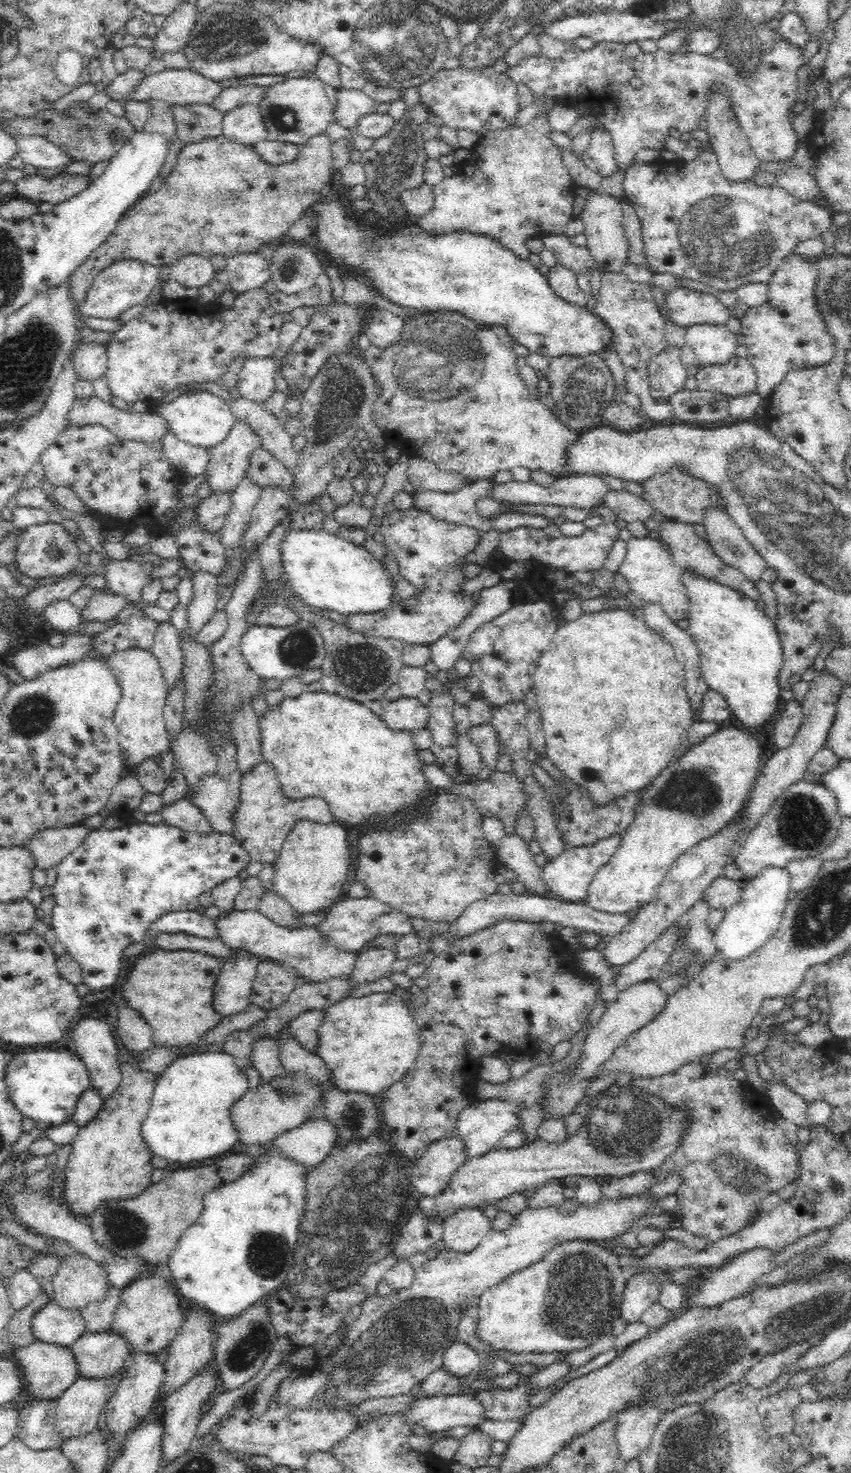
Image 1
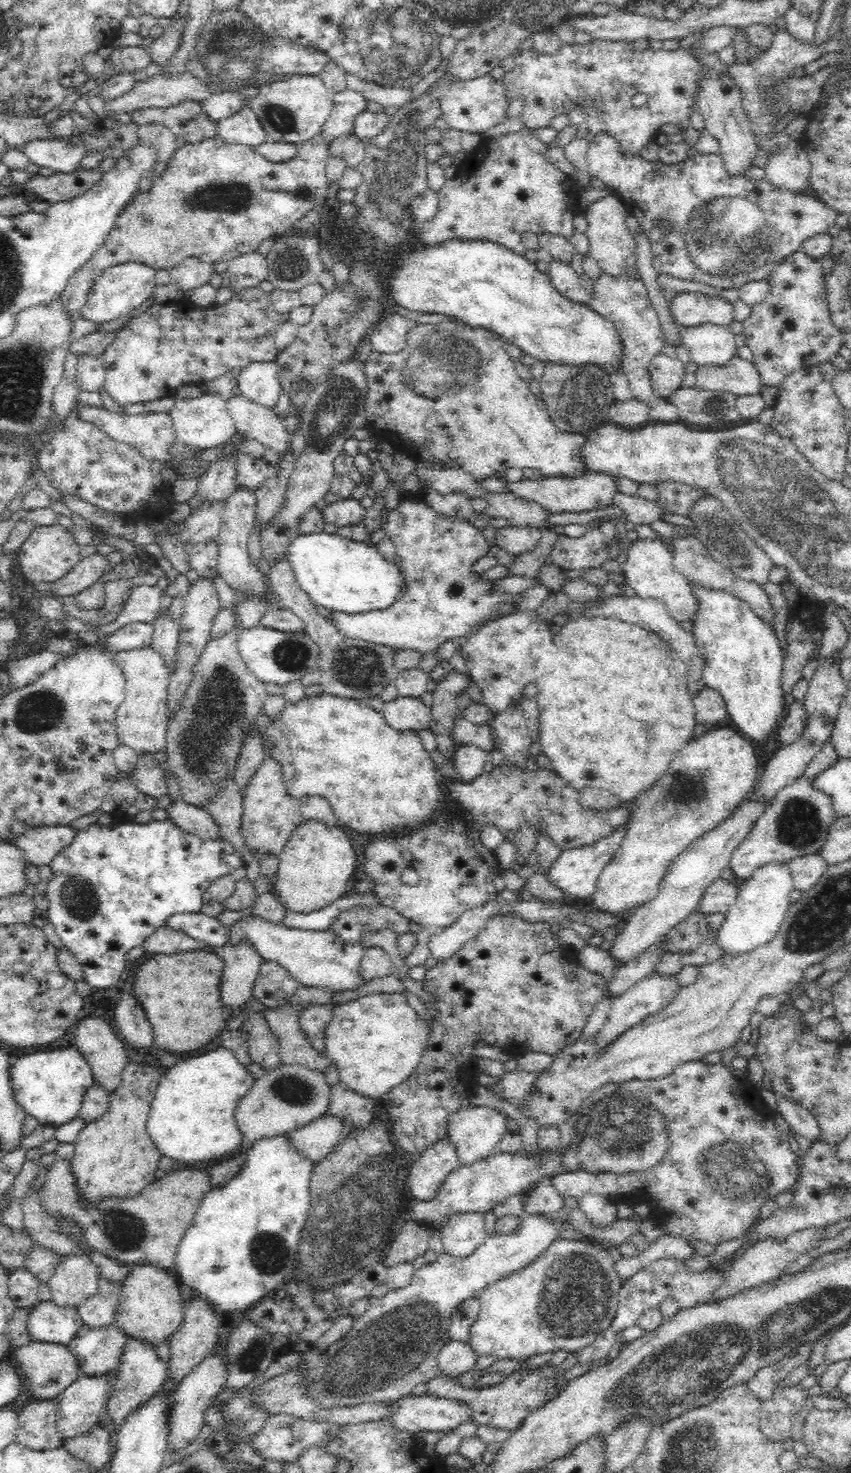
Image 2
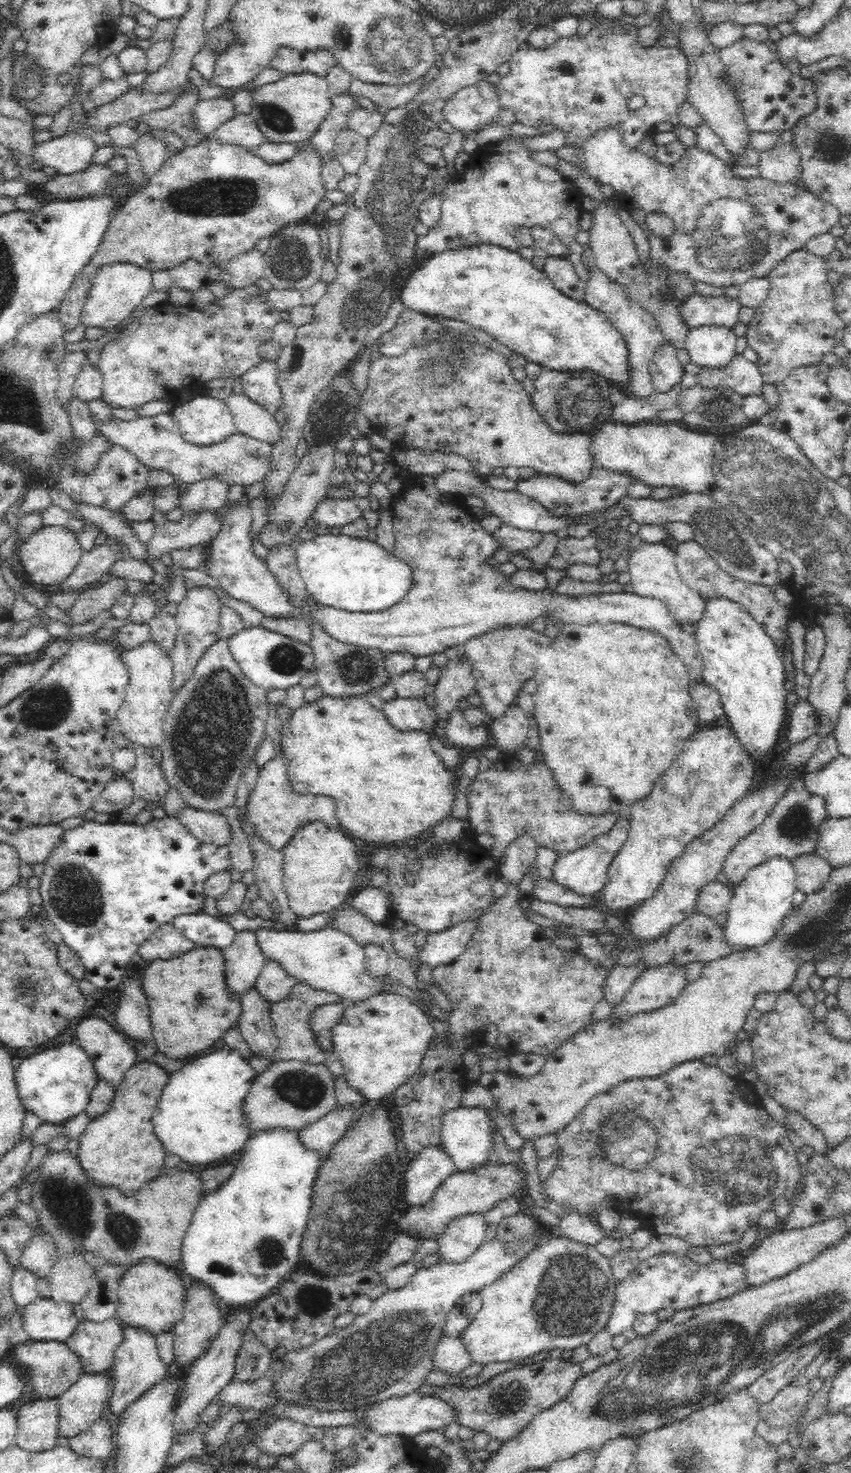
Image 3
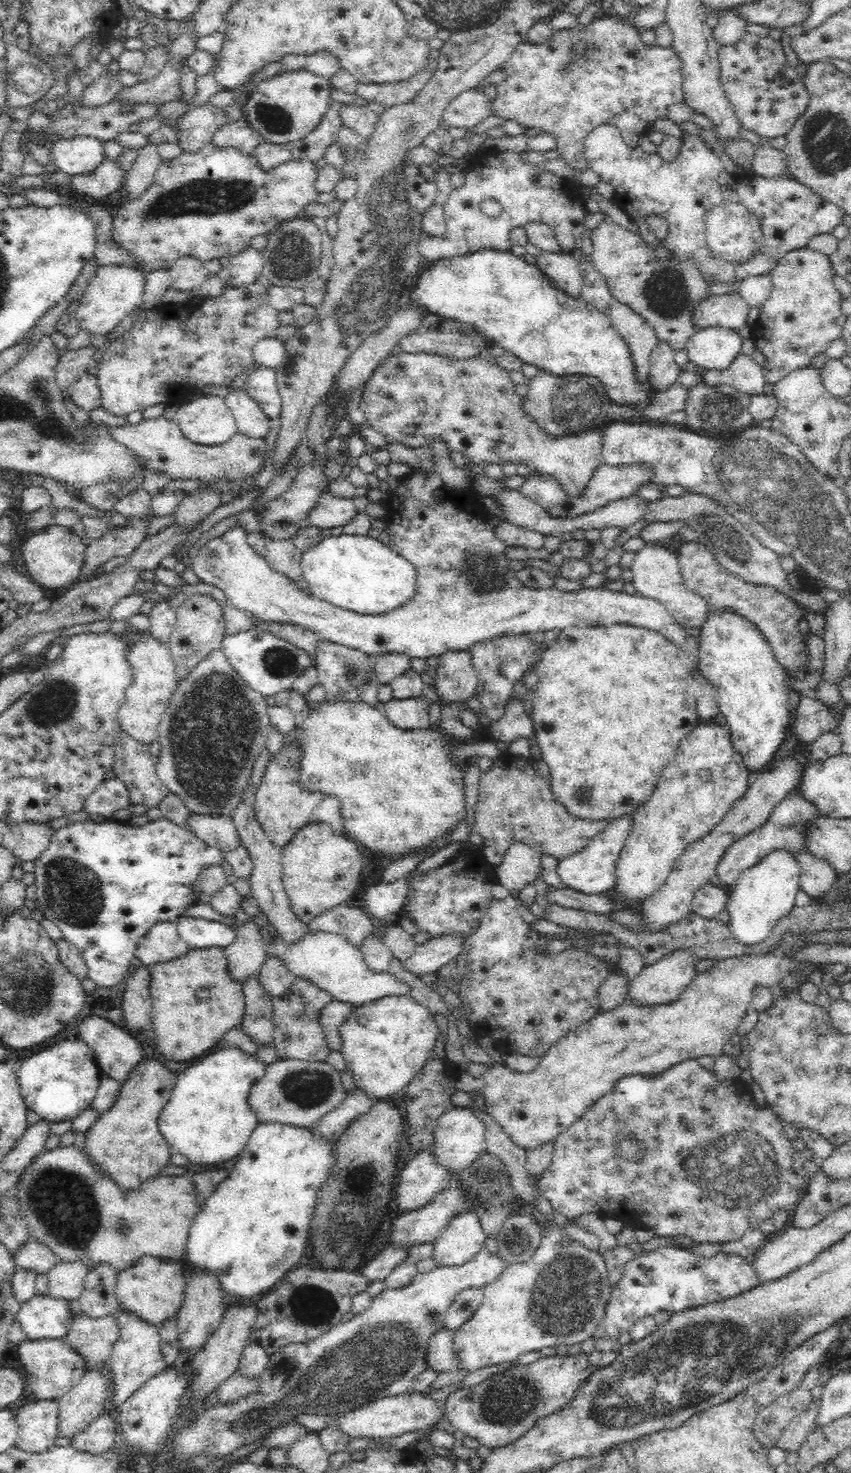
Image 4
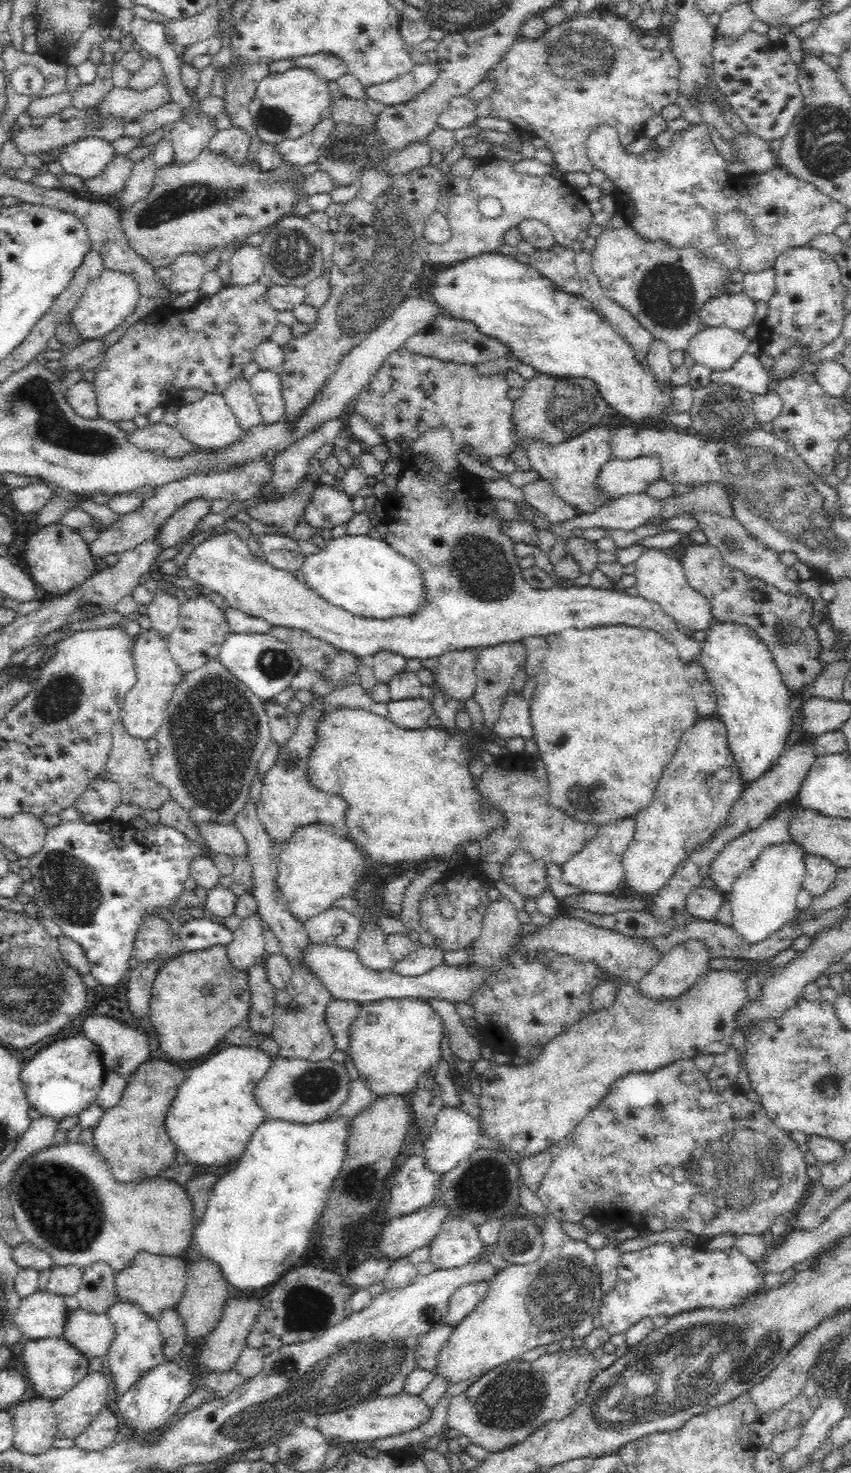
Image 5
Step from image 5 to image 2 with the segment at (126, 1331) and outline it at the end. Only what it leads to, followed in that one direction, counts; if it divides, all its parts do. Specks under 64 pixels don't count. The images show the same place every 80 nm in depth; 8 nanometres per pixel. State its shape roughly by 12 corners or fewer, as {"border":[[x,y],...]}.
{"border":[[128,1338],[105,1404],[119,1428],[163,1391],[167,1363]]}

